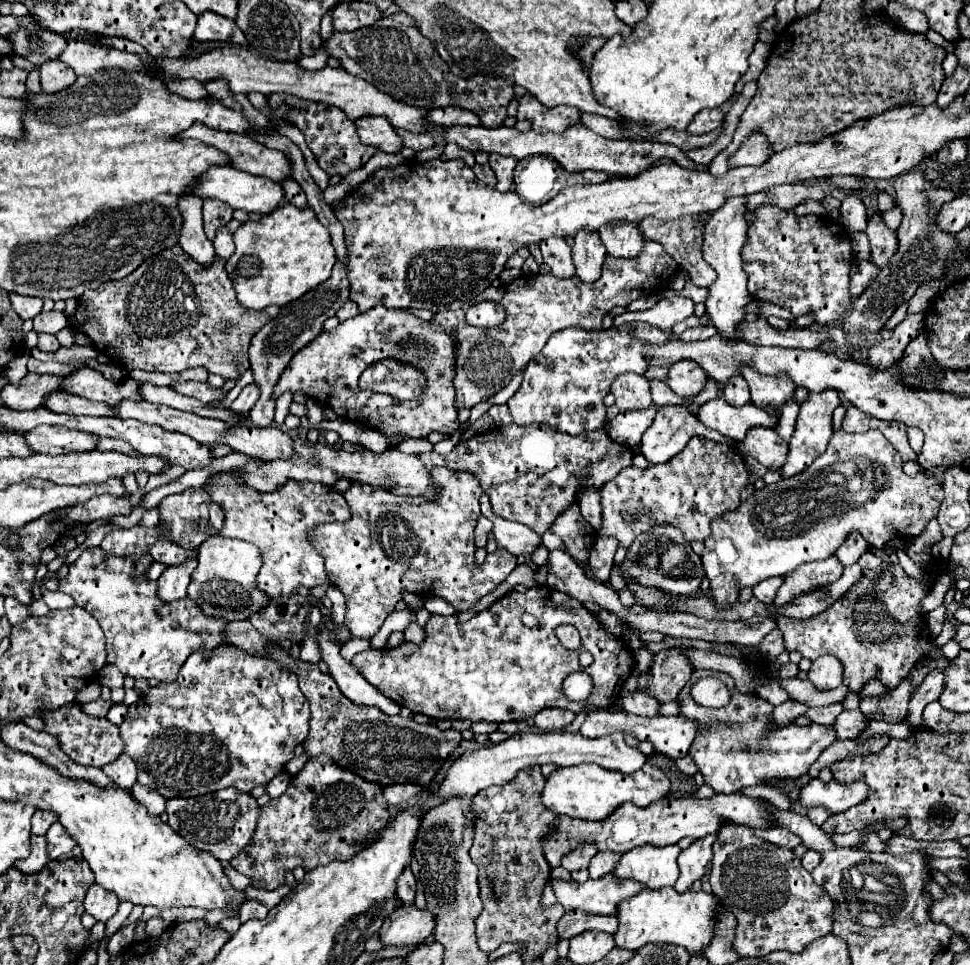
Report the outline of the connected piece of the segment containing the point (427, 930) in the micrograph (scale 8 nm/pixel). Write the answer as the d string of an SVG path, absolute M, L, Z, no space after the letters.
M415 904L401 906L389 914L381 926L383 946L409 946L419 944L433 934L437 926L433 912L419 910Z

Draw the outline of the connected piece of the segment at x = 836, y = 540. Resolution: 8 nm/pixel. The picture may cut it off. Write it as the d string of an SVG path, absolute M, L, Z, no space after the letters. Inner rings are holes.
M837 430L829 442L829 448L809 468L805 468L805 472L755 490L753 496L741 502L737 510L713 520L711 536L705 540L705 548L701 552L707 578L711 580L711 596L717 608L729 608L735 600L739 600L741 588L753 588L765 578L783 576L785 572L795 570L799 564L833 556L849 532L859 532L867 544L885 550L895 538L917 536L929 520L937 518L941 500L941 482L937 482L935 476L927 476L923 470L915 478L907 476L897 450L879 430L869 430L863 434L847 434ZM871 462L877 462L877 478L871 478Z

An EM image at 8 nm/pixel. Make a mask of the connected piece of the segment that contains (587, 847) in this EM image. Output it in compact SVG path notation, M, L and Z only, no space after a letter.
M581 844L581 848L575 848L573 852L569 852L567 856L563 856L563 862L561 866L569 872L573 870L581 870L581 868L587 868L591 858L599 852L597 844Z

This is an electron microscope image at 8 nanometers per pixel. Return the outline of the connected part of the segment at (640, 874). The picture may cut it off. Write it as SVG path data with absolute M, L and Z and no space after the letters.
M643 844L641 848L633 848L631 852L623 854L613 874L621 880L633 878L645 884L645 888L653 890L663 886L675 886L679 878L679 866L677 866L679 854L681 848L677 844L669 846Z

